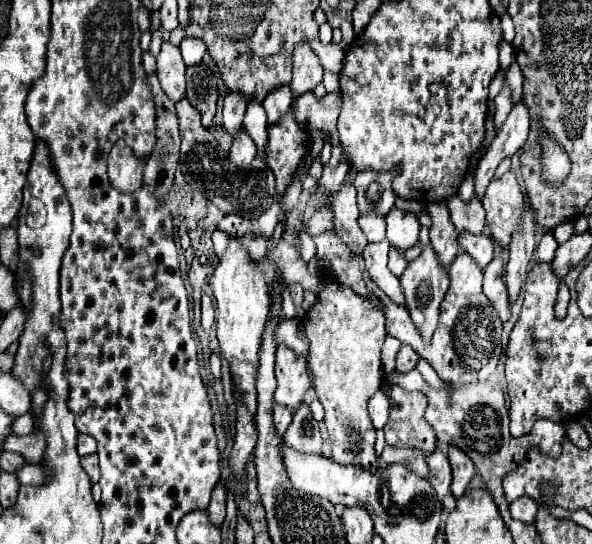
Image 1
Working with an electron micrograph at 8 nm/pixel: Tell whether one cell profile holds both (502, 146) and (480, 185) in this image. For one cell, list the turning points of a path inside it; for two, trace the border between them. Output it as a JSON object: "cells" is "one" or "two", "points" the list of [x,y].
{"cells":"one","points":[[485,165]]}

